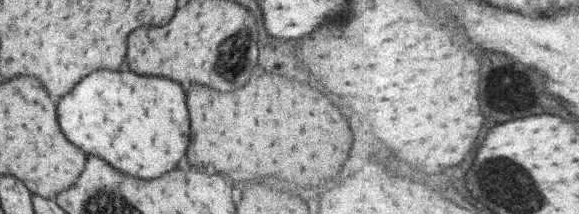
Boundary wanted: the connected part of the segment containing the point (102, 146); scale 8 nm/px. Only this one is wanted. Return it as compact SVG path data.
M93 71L81 79L71 93L63 95L57 103L57 123L69 143L79 147L85 155L95 155L111 167L139 179L157 179L175 169L177 161L185 155L189 143L189 121L185 109L185 95L175 81L159 77L139 77L123 71Z

